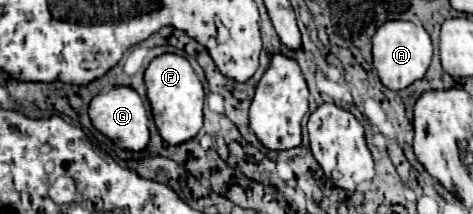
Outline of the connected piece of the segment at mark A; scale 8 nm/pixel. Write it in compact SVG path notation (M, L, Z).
M394 20L382 24L376 34L372 36L372 54L374 54L374 68L378 72L380 82L390 90L404 90L416 80L426 76L426 70L432 60L432 40L422 24Z

